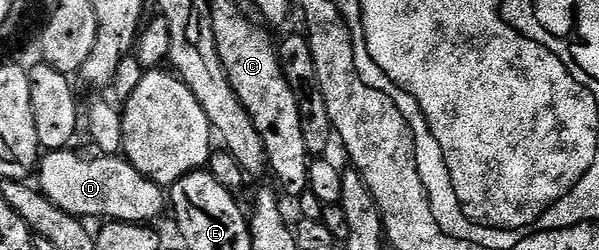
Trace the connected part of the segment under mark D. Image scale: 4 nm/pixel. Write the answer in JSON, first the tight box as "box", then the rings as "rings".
{"box":[38,149,166,223],"rings":[[[75,149],[50,150],[41,157],[38,163],[39,189],[44,191],[49,200],[58,204],[66,212],[75,214],[81,219],[100,218],[99,220],[115,220],[117,222],[155,223],[155,218],[166,210],[166,194],[157,182],[152,182],[138,168],[129,164],[127,158],[117,155],[97,153],[96,158],[88,154],[75,154]]]}

